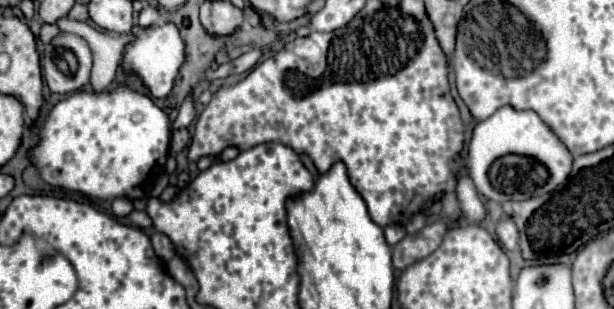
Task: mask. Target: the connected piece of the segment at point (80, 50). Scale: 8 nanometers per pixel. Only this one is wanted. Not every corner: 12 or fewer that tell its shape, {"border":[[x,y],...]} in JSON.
{"border":[[63,32],[43,46],[43,80],[53,94],[83,90],[91,50]]}

